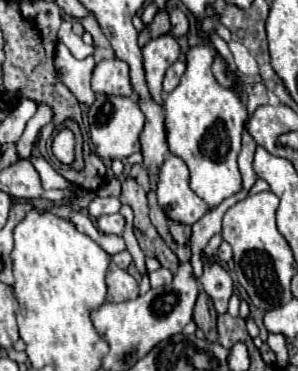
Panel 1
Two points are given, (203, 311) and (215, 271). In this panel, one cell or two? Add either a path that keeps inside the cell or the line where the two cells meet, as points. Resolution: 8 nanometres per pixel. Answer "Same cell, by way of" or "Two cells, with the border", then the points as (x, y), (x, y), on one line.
Two cells, with the border (200, 286), (203, 287), (203, 289), (206, 291), (206, 294), (211, 298), (211, 301), (213, 302), (213, 307), (215, 308), (217, 314)

